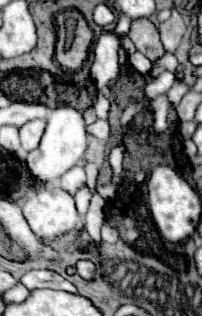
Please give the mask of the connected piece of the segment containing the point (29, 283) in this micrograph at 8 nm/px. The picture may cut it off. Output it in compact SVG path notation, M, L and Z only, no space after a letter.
M39 269L39 271L29 271L21 277L21 283L33 291L33 289L57 289L57 291L67 291L67 293L77 293L75 285L57 275L55 271L47 271L47 269Z

